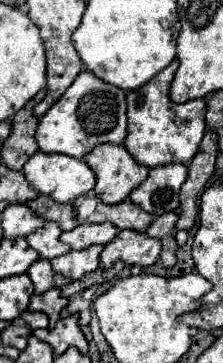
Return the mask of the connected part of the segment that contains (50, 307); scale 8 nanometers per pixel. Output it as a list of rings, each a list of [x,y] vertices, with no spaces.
[[[52,287],[50,291],[46,291],[46,293],[42,293],[42,295],[32,295],[28,309],[30,309],[30,311],[46,313],[48,319],[50,319],[50,325],[56,325],[56,321],[60,319],[60,311],[62,311],[62,307],[64,307],[66,303],[68,303],[68,299],[64,299],[64,297],[60,295],[60,289]]]

